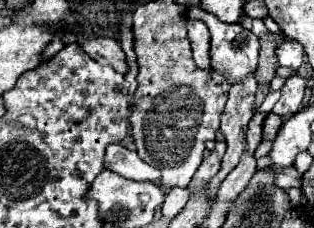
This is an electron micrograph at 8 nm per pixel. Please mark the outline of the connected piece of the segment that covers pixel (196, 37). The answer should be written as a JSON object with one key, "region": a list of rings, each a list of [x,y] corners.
{"region":[[[199,19],[187,21],[187,33],[193,47],[193,59],[201,69],[211,69],[210,64],[210,33],[207,25]]]}

